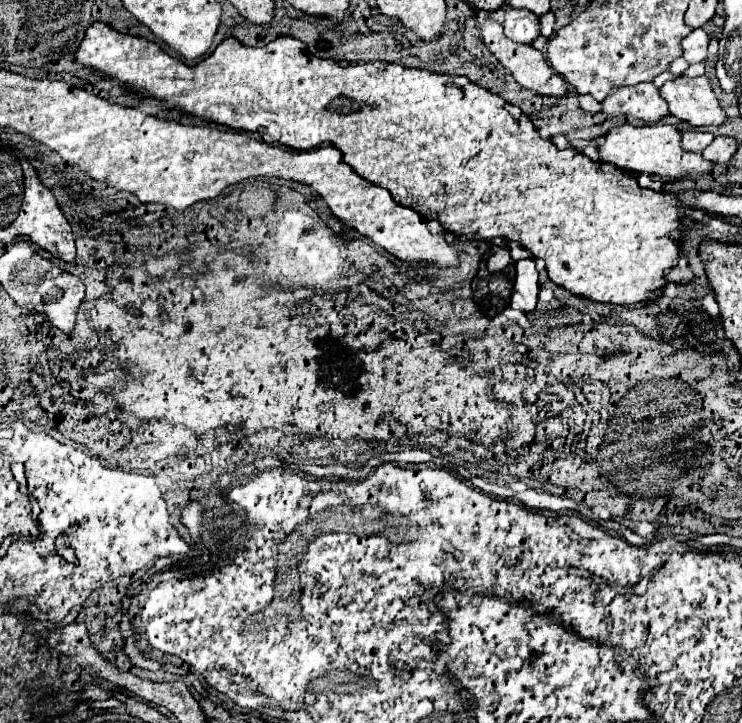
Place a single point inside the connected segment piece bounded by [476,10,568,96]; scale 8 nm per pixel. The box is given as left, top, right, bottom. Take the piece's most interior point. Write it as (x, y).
(529, 66)

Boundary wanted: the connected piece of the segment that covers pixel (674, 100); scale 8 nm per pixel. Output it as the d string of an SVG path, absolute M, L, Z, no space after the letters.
M678 76L660 88L660 96L668 102L668 108L676 118L686 120L692 126L718 126L726 120L706 76Z

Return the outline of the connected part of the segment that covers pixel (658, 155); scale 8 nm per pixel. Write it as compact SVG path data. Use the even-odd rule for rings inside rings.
M622 124L612 128L598 146L598 154L602 162L614 164L624 170L636 170L646 174L658 174L668 178L686 178L710 172L716 164L702 158L700 152L688 152L682 148L682 138L676 126L662 126L662 124L646 124L646 126L632 126Z

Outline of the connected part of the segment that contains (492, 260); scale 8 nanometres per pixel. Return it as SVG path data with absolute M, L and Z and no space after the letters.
M497 248L487 259L486 266L491 273L503 270L508 276L515 276L515 266L507 249Z

